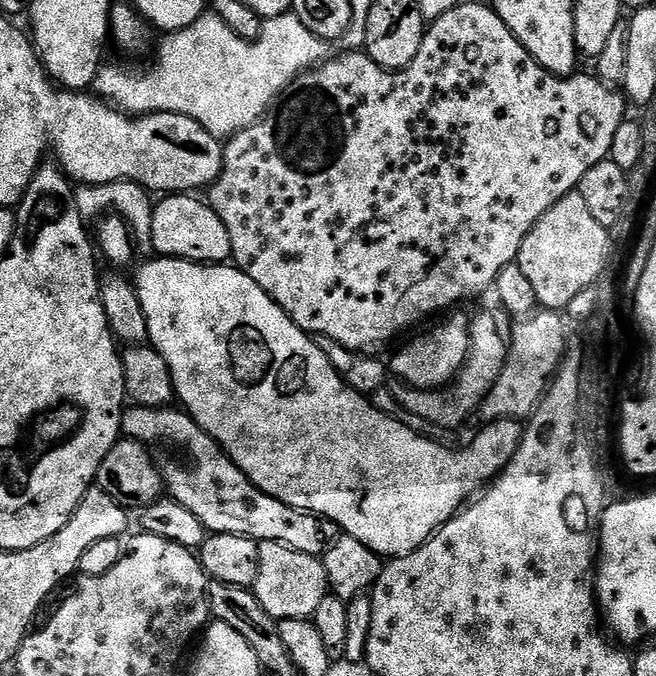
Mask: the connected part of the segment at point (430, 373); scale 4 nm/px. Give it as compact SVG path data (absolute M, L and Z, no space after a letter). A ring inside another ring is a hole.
M449 315L445 319L449 319L445 324L430 329L425 336L410 341L405 348L397 347L396 357L393 358L392 364L390 360L391 375L405 380L403 383L413 388L440 390L451 385L460 375L470 347L469 317L456 315Z

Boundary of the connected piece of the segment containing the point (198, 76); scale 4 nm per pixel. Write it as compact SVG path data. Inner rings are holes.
M215 14L202 15L189 28L163 39L156 52L156 65L145 72L127 72L120 64L105 63L96 75L95 95L125 114L173 112L194 118L218 138L255 124L290 81L330 56L329 41L310 34L291 14L267 17L260 37L253 41L238 38Z

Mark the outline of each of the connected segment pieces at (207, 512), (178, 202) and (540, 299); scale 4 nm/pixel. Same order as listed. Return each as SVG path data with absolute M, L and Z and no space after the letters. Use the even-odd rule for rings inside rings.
M129 407L122 421L122 432L127 439L138 441L151 452L156 469L164 477L167 495L192 511L209 533L238 534L257 542L277 540L302 554L318 557L323 557L325 547L337 535L335 524L321 523L312 513L299 512L255 488L219 442L210 438L210 434L179 407Z
M168 194L152 210L152 244L164 258L191 260L194 264L220 266L232 255L230 234L211 204L192 194Z
M579 190L566 194L526 234L518 263L522 274L534 286L536 303L544 310L564 310L581 292L593 287L608 267L608 229L590 214Z

